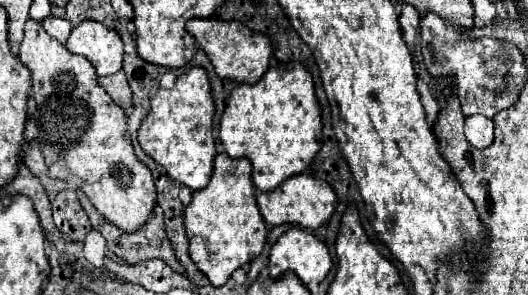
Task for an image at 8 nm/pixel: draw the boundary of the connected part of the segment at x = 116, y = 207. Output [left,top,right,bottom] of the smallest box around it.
[18,19,156,231]

